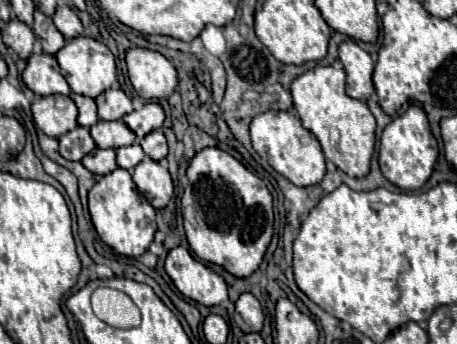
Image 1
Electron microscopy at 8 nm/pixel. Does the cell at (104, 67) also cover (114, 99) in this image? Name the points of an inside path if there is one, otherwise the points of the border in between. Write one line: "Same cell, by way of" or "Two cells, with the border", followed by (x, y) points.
Two cells, with the border (95, 99), (97, 99), (101, 94), (103, 94), (103, 92), (110, 90), (112, 87), (116, 85)

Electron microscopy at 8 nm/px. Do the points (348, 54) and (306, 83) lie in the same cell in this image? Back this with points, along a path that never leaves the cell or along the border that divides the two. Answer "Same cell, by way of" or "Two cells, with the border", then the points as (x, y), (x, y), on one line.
Two cells, with the border (338, 65), (342, 67), (346, 74), (346, 93), (349, 96), (351, 96), (351, 98), (356, 98), (357, 100), (362, 100), (363, 102), (366, 102)

